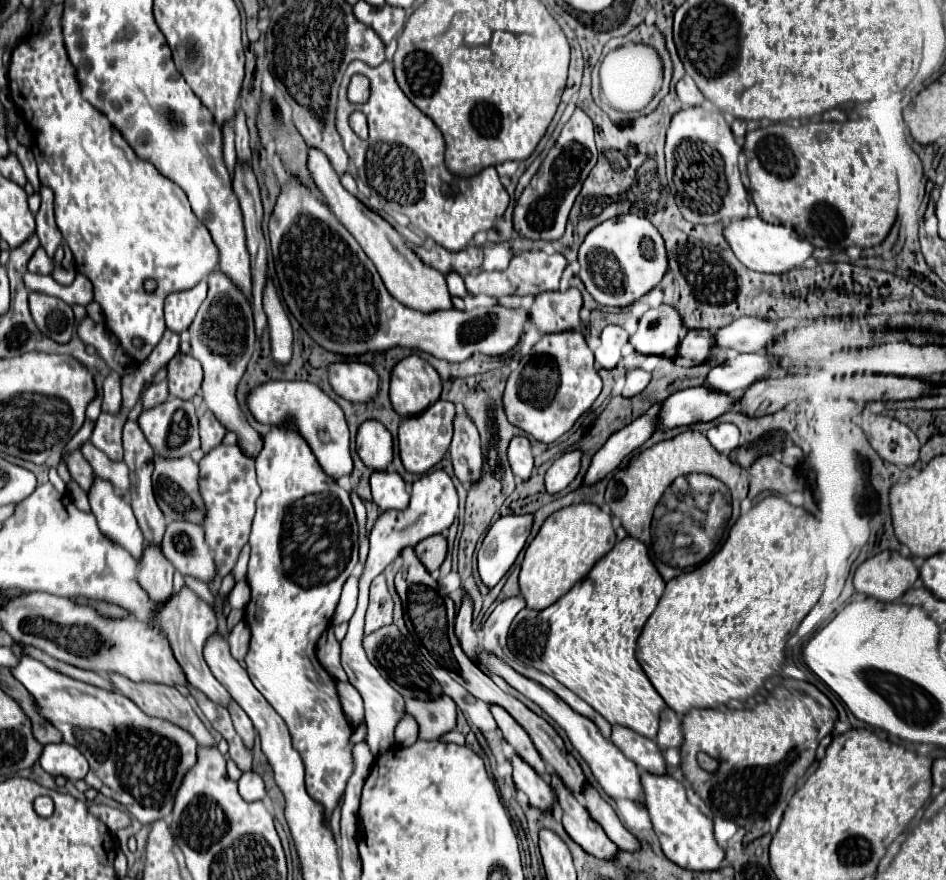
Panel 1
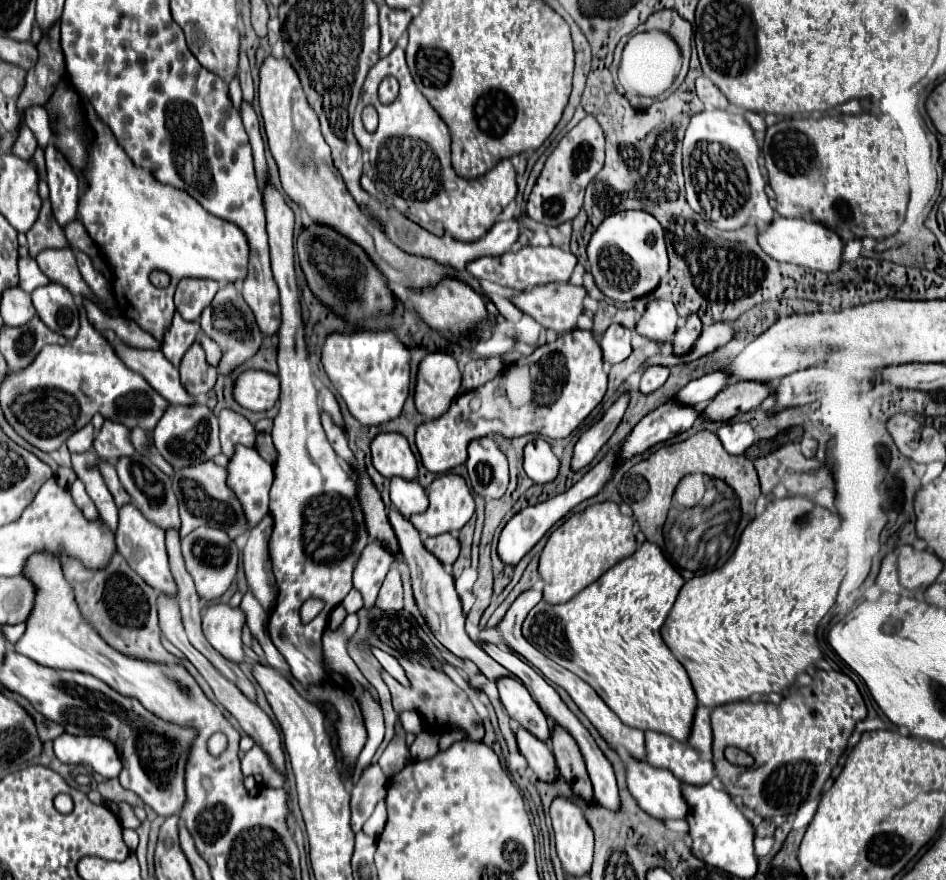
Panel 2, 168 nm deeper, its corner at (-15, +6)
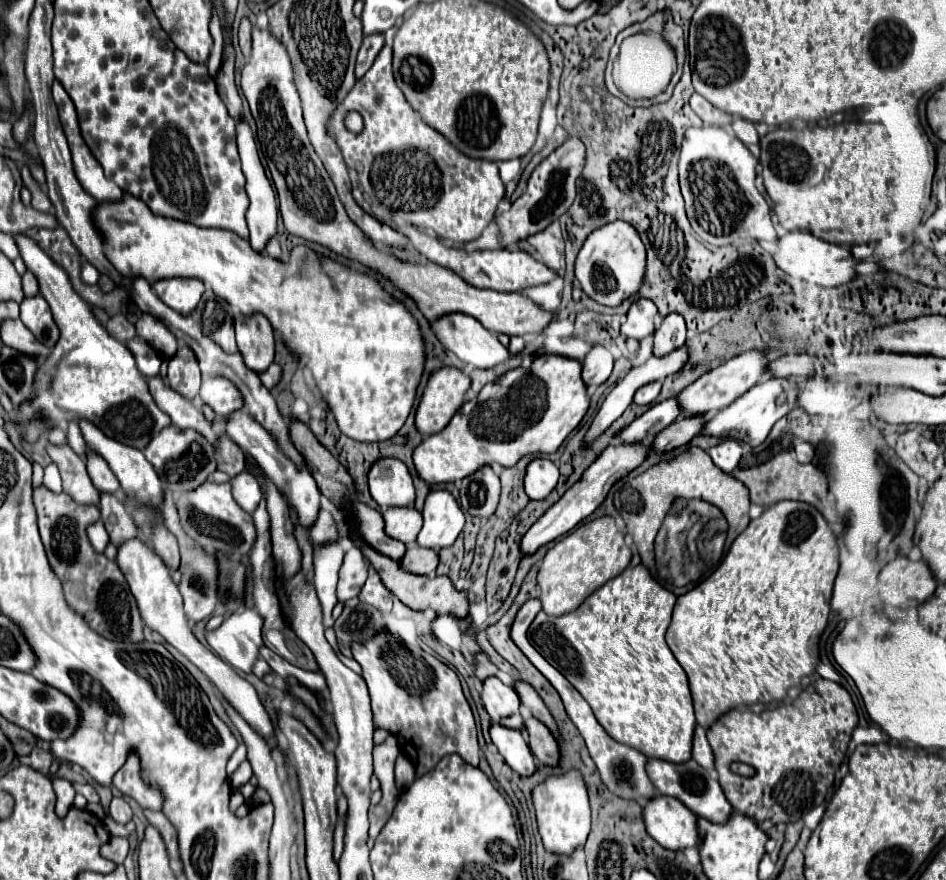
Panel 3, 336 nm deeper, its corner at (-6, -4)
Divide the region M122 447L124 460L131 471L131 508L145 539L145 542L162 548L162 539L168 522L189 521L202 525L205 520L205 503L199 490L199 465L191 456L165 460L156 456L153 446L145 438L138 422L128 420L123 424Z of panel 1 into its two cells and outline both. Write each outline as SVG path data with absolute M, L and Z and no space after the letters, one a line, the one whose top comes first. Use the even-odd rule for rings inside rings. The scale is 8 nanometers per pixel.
M128 420L123 424L122 447L124 447L124 460L131 471L132 494L131 508L137 518L137 522L145 539L145 542L158 548L162 548L162 539L167 528L165 516L157 506L152 488L152 474L154 471L155 452L153 446L145 438L138 422Z
M155 456L154 471L152 474L152 488L157 506L161 509L166 522L189 521L202 525L205 520L205 503L199 490L199 465L191 456L165 460L164 457Z

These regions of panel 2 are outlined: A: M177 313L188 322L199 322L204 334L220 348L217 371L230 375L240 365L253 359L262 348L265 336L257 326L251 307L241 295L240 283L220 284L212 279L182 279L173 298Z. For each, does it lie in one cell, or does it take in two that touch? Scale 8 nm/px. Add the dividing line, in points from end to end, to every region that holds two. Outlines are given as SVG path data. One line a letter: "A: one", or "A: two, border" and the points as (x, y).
A: two, border (220, 284), (212, 300), (201, 311), (198, 320)

